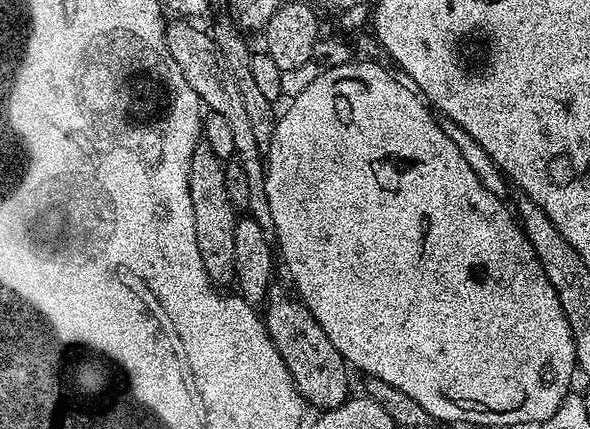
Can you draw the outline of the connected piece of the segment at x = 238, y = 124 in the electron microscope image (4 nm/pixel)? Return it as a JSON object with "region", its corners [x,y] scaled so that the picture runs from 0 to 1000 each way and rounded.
{"region":[[[314,42],[288,44],[280,61],[280,105],[303,172],[310,172],[310,182],[317,186],[317,200],[331,210],[342,245],[353,259],[373,266],[388,287],[392,315],[398,319],[398,364],[412,387],[422,427],[420,501],[436,513],[449,541],[461,543],[459,480],[453,471],[449,450],[449,373],[446,354],[434,338],[431,310],[425,305],[424,277],[419,275],[417,252],[412,249],[410,221],[405,219],[405,205],[392,163],[381,152],[381,140],[368,112],[363,86],[353,72],[347,77],[344,68],[332,65],[327,56],[332,54]]]}

